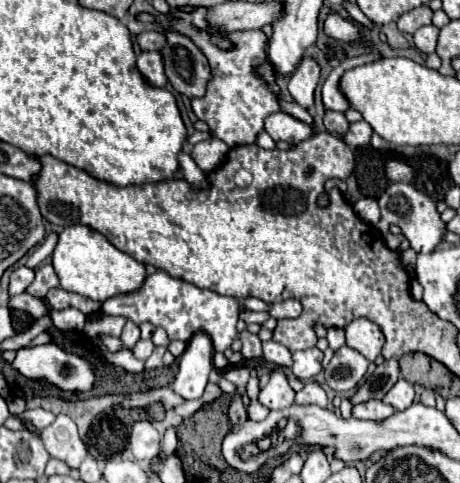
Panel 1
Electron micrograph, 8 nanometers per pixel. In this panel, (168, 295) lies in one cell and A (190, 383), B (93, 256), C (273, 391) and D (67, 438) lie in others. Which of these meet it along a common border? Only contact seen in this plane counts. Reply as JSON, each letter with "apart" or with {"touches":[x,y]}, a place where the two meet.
{"A":{"touches":[206,336]},"B":{"touches":[126,293]},"C":"apart","D":"apart"}

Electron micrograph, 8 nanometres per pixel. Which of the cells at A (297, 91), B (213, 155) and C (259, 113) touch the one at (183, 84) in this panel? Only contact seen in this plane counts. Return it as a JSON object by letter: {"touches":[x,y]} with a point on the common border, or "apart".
{"A":"apart","B":"apart","C":{"touches":[201,53]}}

